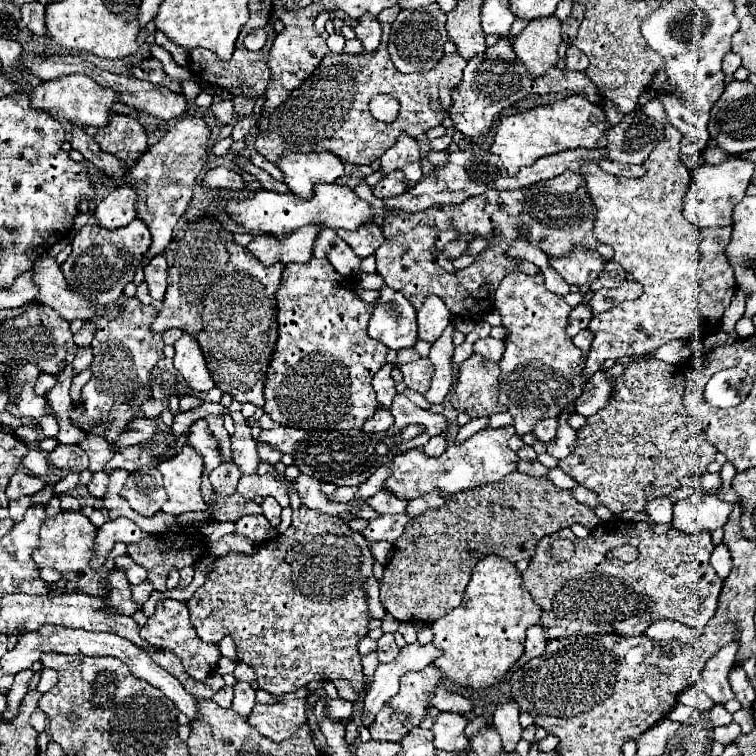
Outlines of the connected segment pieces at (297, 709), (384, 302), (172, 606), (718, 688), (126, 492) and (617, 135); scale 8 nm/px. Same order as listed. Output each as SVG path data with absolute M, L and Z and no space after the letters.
M286 700L280 704L256 704L248 722L258 728L260 734L270 738L272 742L288 740L300 724L306 722L306 700Z
M384 286L382 296L374 306L368 334L392 350L412 348L418 340L416 310L412 304L406 302L400 292Z
M164 600L164 602L160 602L158 608L156 608L156 614L150 616L146 626L140 630L140 636L142 636L142 640L146 640L146 642L150 642L154 646L160 646L160 648L164 648L168 652L174 652L182 660L184 670L194 680L204 680L206 676L210 676L216 670L216 664L220 660L218 646L200 642L198 634L194 632L192 624L190 624L190 616L188 616L186 604L182 604L178 600Z
M736 634L730 644L720 648L708 662L702 672L702 686L706 694L716 702L716 704L726 704L728 700L734 698L730 682L728 682L728 672L736 662L736 652L738 652L740 636Z
M140 468L132 472L120 492L132 510L142 516L154 516L166 502L166 492L162 486L162 476L156 468Z
M630 112L620 124L606 130L606 160L642 164L658 140L662 140L664 126L648 118L644 112Z

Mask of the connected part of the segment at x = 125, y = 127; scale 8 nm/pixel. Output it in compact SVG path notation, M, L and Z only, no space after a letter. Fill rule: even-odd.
M116 114L110 116L106 126L98 128L94 142L98 142L102 152L112 152L132 168L146 150L146 132L136 118Z

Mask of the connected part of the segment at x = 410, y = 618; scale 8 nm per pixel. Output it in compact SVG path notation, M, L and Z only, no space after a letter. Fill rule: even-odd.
M514 472L510 476L504 476L498 484L486 484L482 488L458 492L458 496L452 496L448 504L436 510L428 510L408 522L408 528L404 528L402 534L402 550L394 550L390 562L384 566L384 574L380 580L382 606L398 622L432 624L434 620L446 616L446 612L450 612L460 604L464 588L470 582L472 568L478 560L482 560L488 554L508 558L510 562L530 558L536 552L536 544L544 536L550 536L562 528L570 528L576 522L584 524L590 530L600 520L590 506L580 504L572 496L572 490L562 490L554 486L548 480L548 476L534 478L528 474Z

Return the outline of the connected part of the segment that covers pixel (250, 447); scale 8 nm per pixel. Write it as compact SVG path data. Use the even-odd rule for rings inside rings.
M232 402L228 408L228 414L234 420L236 432L230 436L232 442L232 460L238 464L242 474L254 474L258 468L258 452L256 452L256 440L250 434L250 426L246 424L242 416L242 404Z

